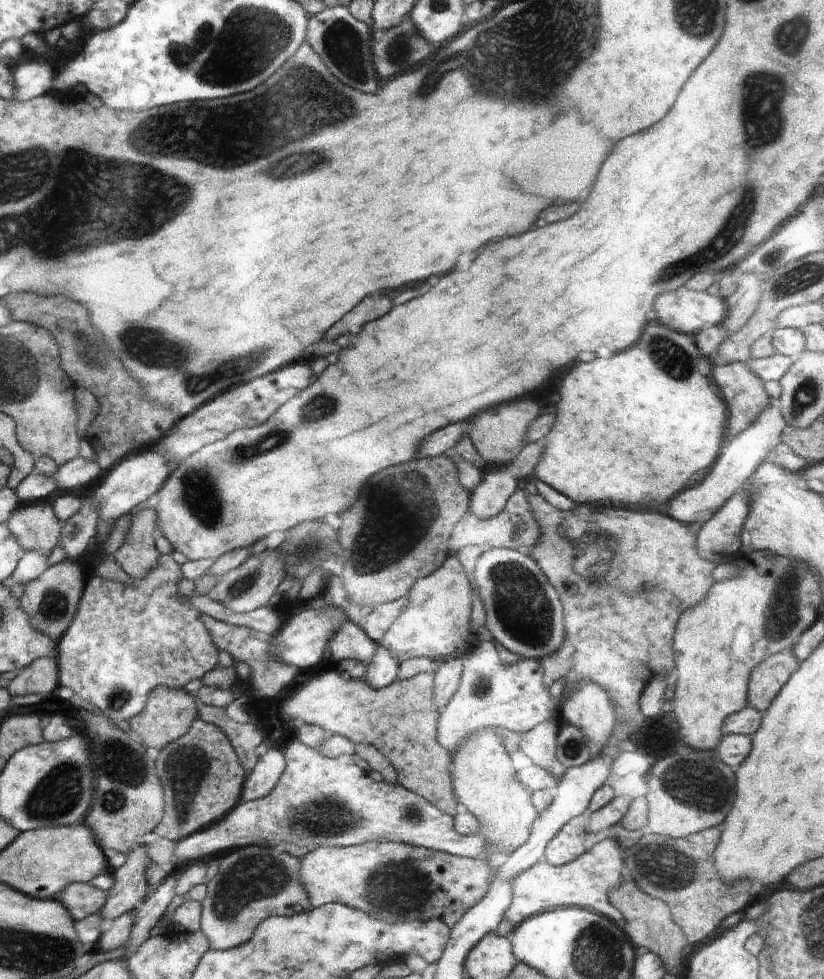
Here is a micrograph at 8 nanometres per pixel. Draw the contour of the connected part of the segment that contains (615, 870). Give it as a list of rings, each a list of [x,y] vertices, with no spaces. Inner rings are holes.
[[[606,840],[598,846],[594,846],[590,852],[582,854],[580,858],[572,860],[564,866],[552,866],[548,862],[538,862],[532,868],[517,874],[516,880],[512,882],[512,904],[504,918],[508,918],[514,926],[518,926],[522,920],[550,912],[552,906],[558,908],[558,904],[570,904],[576,908],[590,908],[614,922],[622,920],[622,914],[608,902],[608,888],[620,884],[620,872],[624,868],[622,852],[618,850],[614,840]]]

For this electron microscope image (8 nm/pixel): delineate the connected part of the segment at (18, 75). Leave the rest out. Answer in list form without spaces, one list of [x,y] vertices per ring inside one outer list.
[[[30,62],[12,67],[13,79],[18,90],[18,100],[30,100],[34,96],[47,96],[57,76],[52,63]]]

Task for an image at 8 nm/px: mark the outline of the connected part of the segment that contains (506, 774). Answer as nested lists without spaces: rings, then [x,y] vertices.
[[[496,728],[480,729],[465,739],[466,741],[461,742],[451,760],[451,764],[454,764],[451,784],[458,804],[466,806],[465,810],[472,812],[480,822],[476,834],[483,836],[483,840],[487,842],[483,857],[489,861],[500,852],[512,852],[522,846],[528,840],[528,834],[530,834],[533,822],[539,812],[532,802],[532,790],[518,780],[518,774],[512,766],[512,758],[508,754],[508,749],[504,747],[502,736],[496,732]]]

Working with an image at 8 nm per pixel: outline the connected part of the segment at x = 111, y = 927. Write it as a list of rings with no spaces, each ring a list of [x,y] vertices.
[[[134,910],[125,912],[110,921],[101,924],[101,937],[95,948],[96,952],[110,952],[123,946],[128,940],[135,920]]]

